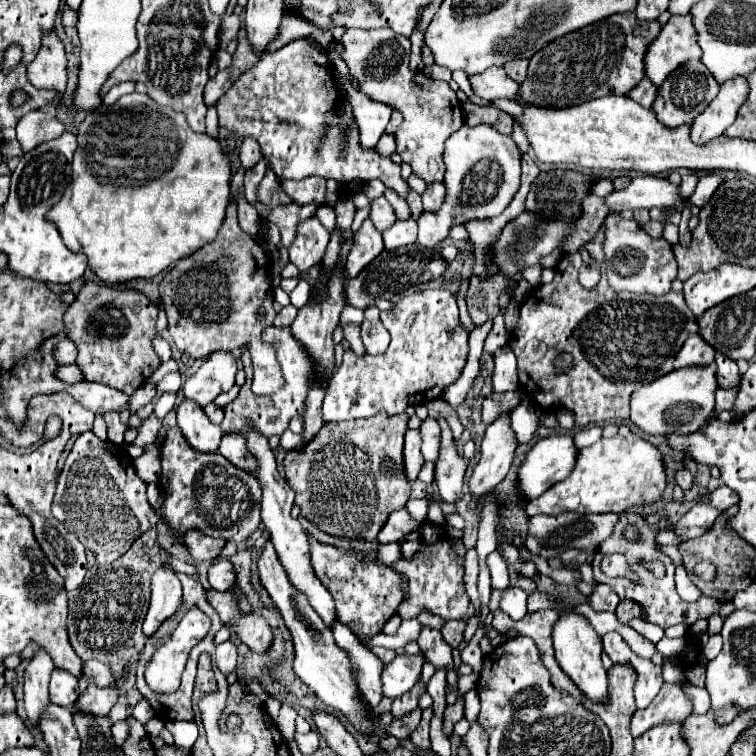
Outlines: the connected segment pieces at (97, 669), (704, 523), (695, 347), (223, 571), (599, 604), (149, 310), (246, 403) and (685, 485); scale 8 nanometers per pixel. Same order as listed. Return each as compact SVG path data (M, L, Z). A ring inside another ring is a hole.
M86 661L84 663L82 683L86 683L88 679L92 679L100 687L106 687L106 685L112 685L114 683L114 677L112 677L110 669L104 663L100 663L100 661Z
M694 505L686 515L680 517L680 521L676 523L676 527L672 527L672 531L676 531L676 535L682 541L700 537L712 523L714 519L720 515L722 511L716 511L714 507L704 507L704 505Z
M690 335L688 343L684 343L684 347L678 351L674 367L688 367L688 365L704 365L704 363L712 363L714 361L714 349L712 345L704 343L704 339L700 339L700 335Z
M220 559L216 565L210 567L208 581L210 581L212 589L216 589L216 591L228 591L228 589L232 589L232 585L236 581L234 565L228 559Z
M596 583L594 593L590 595L590 605L596 611L614 611L618 601L620 601L618 593L610 585L604 585L604 583Z
M84 281L74 303L64 315L66 335L78 347L78 365L86 381L98 381L132 395L158 369L160 359L152 349L158 307L136 289L114 289ZM130 305L130 307L128 307Z
M268 327L268 331L262 331L262 341L276 343L278 345L278 361L282 365L282 373L286 379L284 389L280 389L274 395L258 397L250 391L250 353L242 349L242 363L246 371L246 383L242 385L238 397L224 407L224 421L222 421L222 431L224 433L244 433L246 425L254 425L264 433L266 437L272 435L282 435L288 429L288 423L292 417L302 417L304 415L304 401L310 391L310 383L314 379L314 361L308 355L306 347L292 335L290 327Z
M683 468L682 470L676 473L675 482L678 486L680 486L685 491L693 487L694 478L688 469Z

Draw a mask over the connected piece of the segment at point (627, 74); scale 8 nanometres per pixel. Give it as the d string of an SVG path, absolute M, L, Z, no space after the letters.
M618 13L584 29L566 33L550 41L530 59L528 75L520 83L520 97L528 105L564 109L604 95L626 95L644 79L644 57L648 45L660 31L662 25L658 21L640 23L636 13Z

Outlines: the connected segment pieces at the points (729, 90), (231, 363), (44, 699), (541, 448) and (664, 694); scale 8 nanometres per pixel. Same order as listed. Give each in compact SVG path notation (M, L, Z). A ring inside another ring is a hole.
M734 77L726 81L710 107L692 121L692 141L708 143L716 137L722 137L724 131L736 121L740 107L748 99L748 91L750 87L746 77Z
M214 351L206 357L202 367L184 383L184 395L200 405L208 405L216 395L234 385L236 357L230 351Z
M36 647L34 657L24 669L24 703L26 703L26 713L32 723L38 723L40 713L50 701L48 681L50 681L52 669L54 669L54 663L50 655L42 647Z
M550 435L540 439L530 449L518 471L522 495L528 501L536 499L554 483L568 477L576 465L576 459L578 447L574 445L572 435Z
M664 683L656 699L642 711L636 711L632 717L632 735L640 737L644 731L648 731L652 725L662 723L662 721L684 721L692 713L692 699L686 693L686 685L690 683Z

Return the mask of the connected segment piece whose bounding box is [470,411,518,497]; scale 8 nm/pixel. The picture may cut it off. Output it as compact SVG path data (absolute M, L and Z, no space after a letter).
M510 411L500 413L486 429L480 447L480 461L470 479L470 491L478 497L494 489L510 471L518 447L516 433L510 427Z

